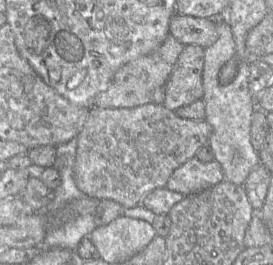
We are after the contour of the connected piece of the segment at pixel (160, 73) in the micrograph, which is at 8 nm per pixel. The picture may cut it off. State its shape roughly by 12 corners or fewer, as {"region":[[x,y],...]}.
{"region":[[169,34],[154,52],[123,65],[93,106],[152,102],[184,46]]}

